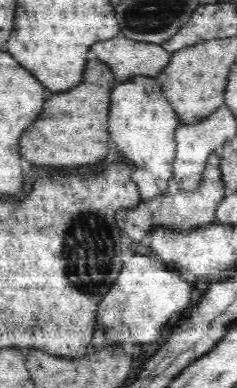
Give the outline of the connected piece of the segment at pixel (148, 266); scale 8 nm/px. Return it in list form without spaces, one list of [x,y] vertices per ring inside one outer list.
[[[134,254],[120,276],[104,296],[98,306],[98,322],[106,328],[104,334],[110,342],[131,342],[138,347],[159,340],[166,326],[190,304],[190,284],[180,278],[180,274],[168,268],[160,260],[152,260],[142,254]]]

